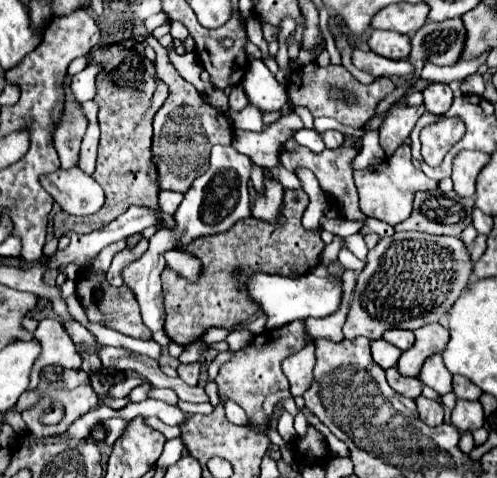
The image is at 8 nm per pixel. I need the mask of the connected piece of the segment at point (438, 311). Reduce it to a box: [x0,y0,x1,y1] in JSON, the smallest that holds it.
[344,232,472,340]

